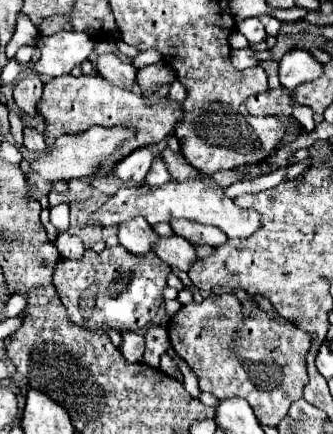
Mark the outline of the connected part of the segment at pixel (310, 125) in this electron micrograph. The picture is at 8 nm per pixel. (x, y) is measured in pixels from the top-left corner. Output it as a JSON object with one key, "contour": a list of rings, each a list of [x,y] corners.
{"contour":[[[292,105],[294,117],[301,123],[303,129],[309,133],[315,128],[313,111],[301,105]]]}

